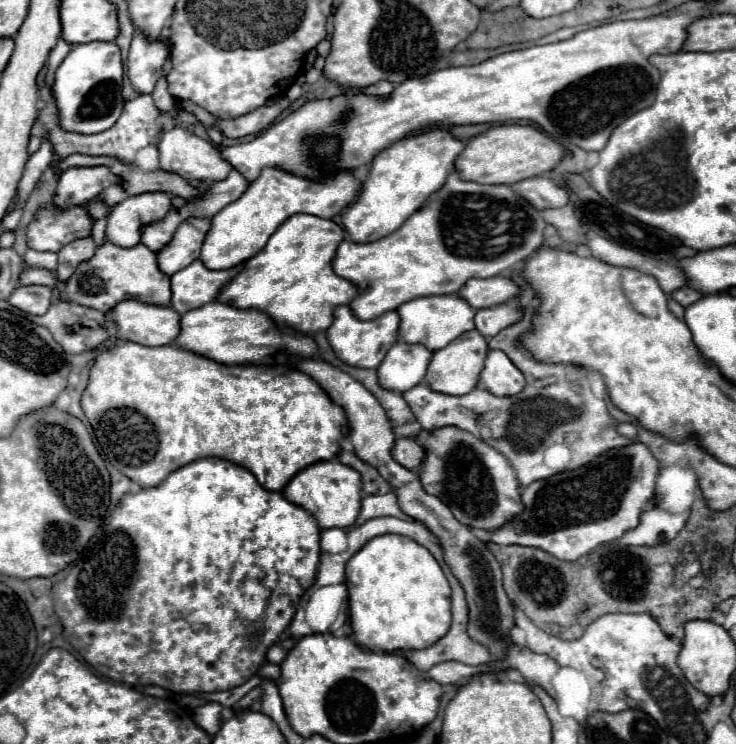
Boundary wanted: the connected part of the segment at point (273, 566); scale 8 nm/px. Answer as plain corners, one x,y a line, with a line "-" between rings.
200,459
172,471
158,487
142,489
134,495
124,495
110,519
106,529
92,537
82,559
72,565
68,577
54,585
52,597
56,613
66,629
66,639
82,653
82,657
98,669
104,677
124,685
146,687
158,685
174,693
212,693
226,691
246,683
266,661
266,651
280,639
284,629
290,625
298,599
312,587
320,561
320,527
306,509
284,499
282,493
266,491
256,477
240,465
224,459

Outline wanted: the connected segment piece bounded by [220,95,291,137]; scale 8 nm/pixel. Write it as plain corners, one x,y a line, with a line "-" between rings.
284,95
274,105
264,105
264,107
258,107
246,115
242,115
242,117
220,121
220,129
226,137
256,135
256,133
264,131
266,127
270,127
274,123
274,119
290,104
291,101

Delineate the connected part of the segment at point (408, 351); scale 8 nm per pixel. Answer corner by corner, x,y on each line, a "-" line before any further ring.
394,343
376,369
380,387
396,393
416,387
426,375
430,353
432,351
422,349
422,345

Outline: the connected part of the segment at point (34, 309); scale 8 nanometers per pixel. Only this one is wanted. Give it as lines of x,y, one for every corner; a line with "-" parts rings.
20,285
6,301
24,313
42,315
50,307
50,289
40,285
28,285
28,287

